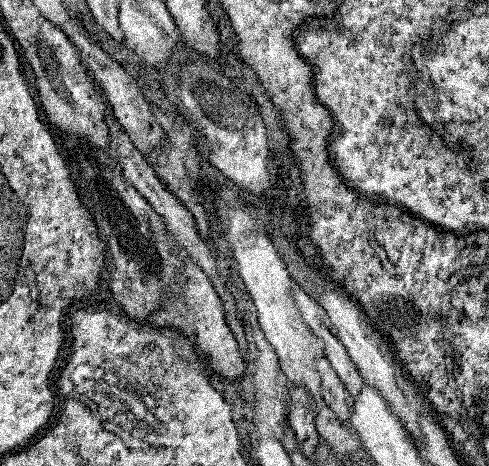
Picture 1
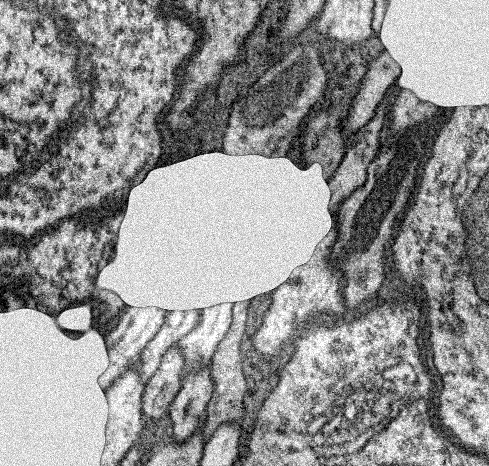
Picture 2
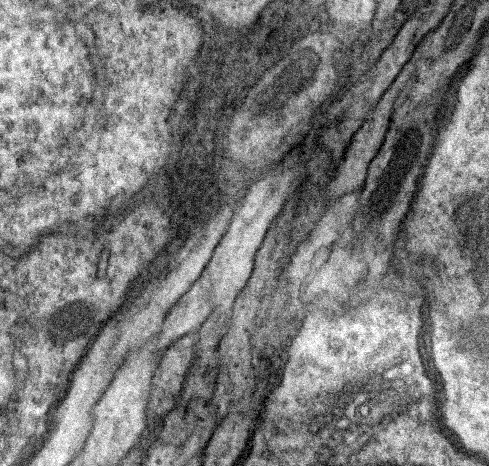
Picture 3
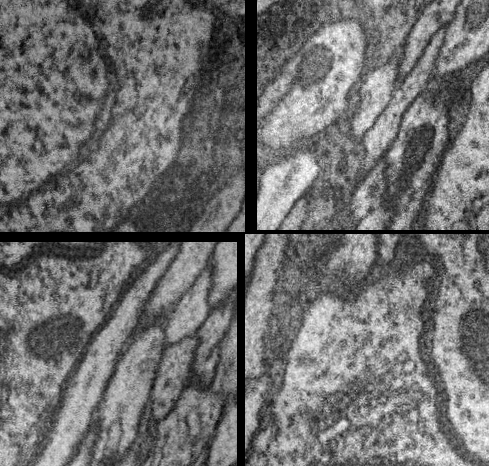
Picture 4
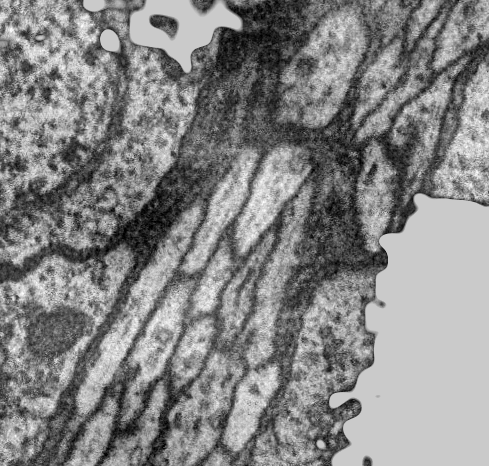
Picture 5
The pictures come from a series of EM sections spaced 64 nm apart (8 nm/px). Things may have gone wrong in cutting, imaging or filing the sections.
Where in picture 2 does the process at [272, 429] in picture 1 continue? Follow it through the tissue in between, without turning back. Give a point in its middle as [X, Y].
[230, 382]

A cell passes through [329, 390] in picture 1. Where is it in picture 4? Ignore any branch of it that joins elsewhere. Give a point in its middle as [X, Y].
[172, 377]

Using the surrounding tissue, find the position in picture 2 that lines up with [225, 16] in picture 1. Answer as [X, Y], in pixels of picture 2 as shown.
[263, 16]

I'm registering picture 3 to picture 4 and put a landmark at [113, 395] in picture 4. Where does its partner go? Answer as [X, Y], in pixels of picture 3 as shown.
[121, 386]

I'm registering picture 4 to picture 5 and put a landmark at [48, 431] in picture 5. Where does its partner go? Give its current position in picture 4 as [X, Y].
[40, 440]

